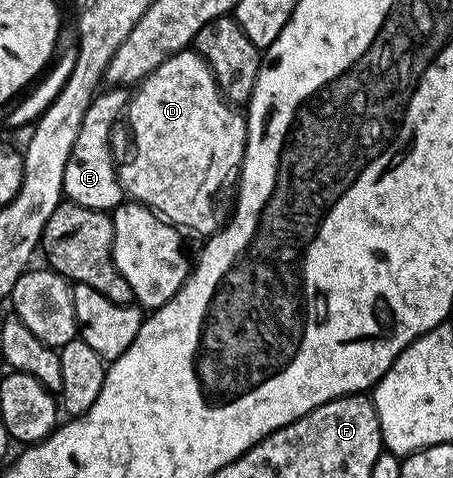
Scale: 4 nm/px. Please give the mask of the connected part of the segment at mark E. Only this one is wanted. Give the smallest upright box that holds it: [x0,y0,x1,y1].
[63,88,129,211]

